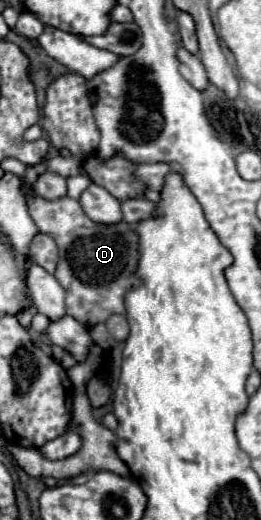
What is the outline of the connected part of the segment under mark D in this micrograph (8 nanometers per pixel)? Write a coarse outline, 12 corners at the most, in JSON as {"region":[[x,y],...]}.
{"region":[[27,197],[59,247],[67,315],[125,313],[135,225],[97,225],[79,201]]}

